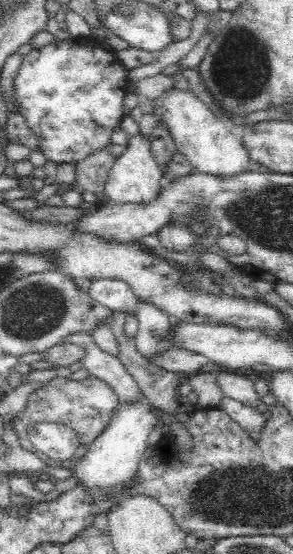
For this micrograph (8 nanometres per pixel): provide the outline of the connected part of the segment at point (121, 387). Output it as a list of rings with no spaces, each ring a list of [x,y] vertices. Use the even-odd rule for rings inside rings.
[[[78,331],[68,336],[65,336],[62,340],[64,343],[74,344],[83,348],[84,356],[81,358],[83,367],[88,370],[88,374],[103,380],[112,390],[117,394],[119,403],[125,403],[126,401],[135,401],[144,399],[141,393],[138,383],[133,379],[133,376],[126,370],[126,367],[122,364],[122,361],[117,355],[112,355],[107,351],[96,345],[92,332],[90,331]]]

